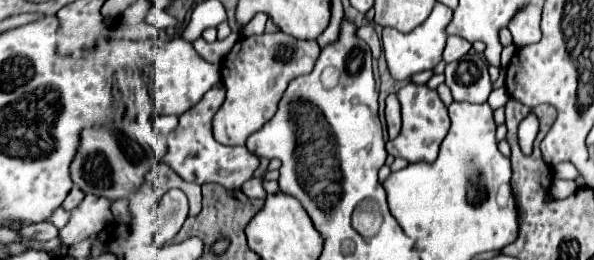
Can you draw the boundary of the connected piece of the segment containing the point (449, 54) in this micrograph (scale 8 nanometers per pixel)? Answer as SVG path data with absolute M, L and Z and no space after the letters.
M448 37L446 47L444 47L444 53L442 53L442 61L444 63L452 63L452 61L464 57L470 47L472 45L466 39L462 39L462 37Z

